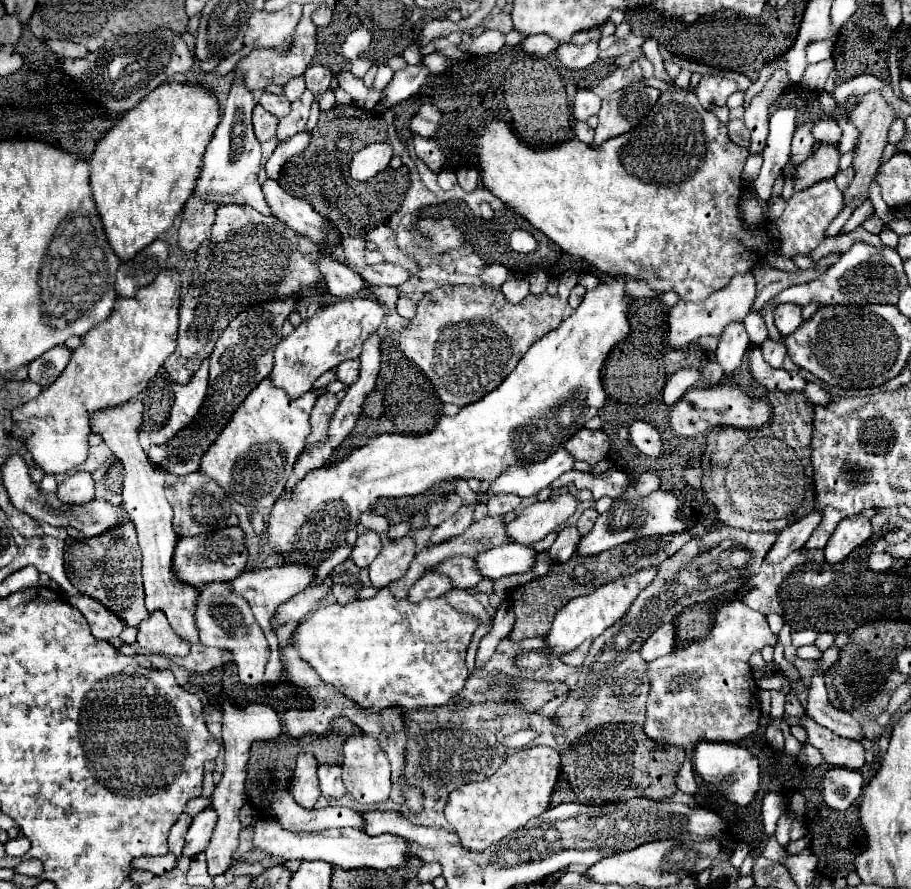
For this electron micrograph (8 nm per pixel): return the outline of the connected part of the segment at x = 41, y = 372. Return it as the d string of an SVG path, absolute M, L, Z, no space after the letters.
M56 346L50 352L44 352L42 356L38 356L38 360L30 362L28 378L32 382L38 382L40 386L48 386L60 376L68 360L70 360L70 350L64 346Z

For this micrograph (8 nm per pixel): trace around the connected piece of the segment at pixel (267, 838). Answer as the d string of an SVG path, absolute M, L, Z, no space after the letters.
M260 820L254 832L254 848L280 856L284 860L324 860L334 866L352 870L352 868L402 868L408 860L408 844L398 836L368 836L356 828L326 828L318 832L288 832L276 820Z

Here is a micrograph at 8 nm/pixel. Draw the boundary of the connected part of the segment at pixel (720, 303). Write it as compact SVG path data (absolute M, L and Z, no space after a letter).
M746 272L746 274L734 276L726 288L710 294L702 302L684 302L684 300L680 300L668 312L670 328L668 328L668 334L666 334L666 346L668 348L686 348L688 344L696 342L702 336L720 336L722 330L730 322L744 320L744 316L752 310L754 298L756 298L756 280L754 280L752 272Z

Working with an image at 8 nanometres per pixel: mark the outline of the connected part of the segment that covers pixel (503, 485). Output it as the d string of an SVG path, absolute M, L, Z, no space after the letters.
M560 448L538 464L506 468L506 472L502 472L502 476L498 476L490 484L490 496L498 494L516 494L520 498L536 496L542 488L552 484L560 474L572 470L572 466L574 466L574 456L570 456L564 448Z

